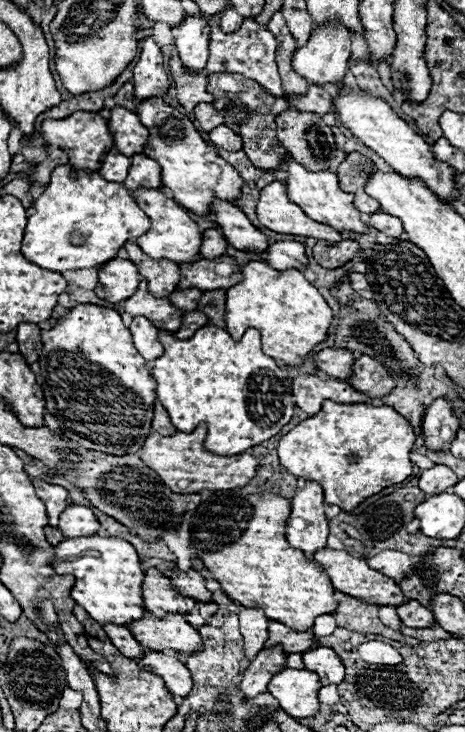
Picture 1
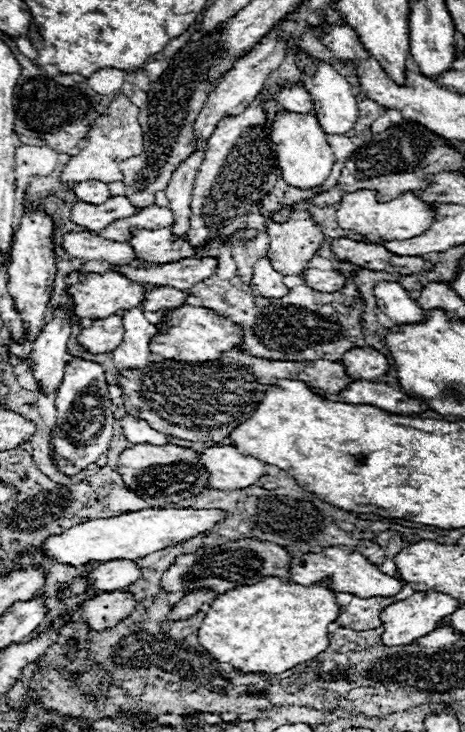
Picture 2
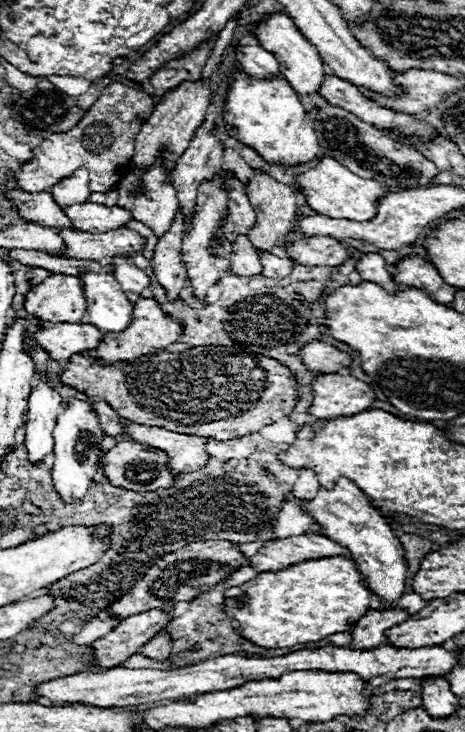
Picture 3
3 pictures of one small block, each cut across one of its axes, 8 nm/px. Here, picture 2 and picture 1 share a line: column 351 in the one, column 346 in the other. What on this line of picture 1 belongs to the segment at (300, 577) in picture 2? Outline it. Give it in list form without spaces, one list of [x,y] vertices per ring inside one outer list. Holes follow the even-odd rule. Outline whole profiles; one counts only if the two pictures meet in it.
[[[320,548],[320,550],[314,552],[314,560],[316,560],[320,566],[326,568],[326,572],[330,574],[332,584],[334,584],[334,588],[336,588],[338,592],[350,594],[350,596],[354,596],[354,598],[360,598],[360,600],[364,600],[364,602],[368,602],[368,604],[376,604],[376,606],[398,606],[398,604],[404,602],[404,594],[402,594],[400,586],[398,586],[392,578],[388,578],[388,576],[372,570],[372,568],[366,564],[364,558],[350,556],[346,550]]]

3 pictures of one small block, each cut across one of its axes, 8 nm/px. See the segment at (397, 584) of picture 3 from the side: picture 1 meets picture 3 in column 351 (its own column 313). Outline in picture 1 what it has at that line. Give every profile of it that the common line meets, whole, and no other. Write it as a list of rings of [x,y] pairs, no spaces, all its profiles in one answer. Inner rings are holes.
[[[304,482],[290,498],[290,516],[286,522],[286,540],[290,546],[312,554],[326,546],[328,518],[324,514],[324,490],[316,482]]]

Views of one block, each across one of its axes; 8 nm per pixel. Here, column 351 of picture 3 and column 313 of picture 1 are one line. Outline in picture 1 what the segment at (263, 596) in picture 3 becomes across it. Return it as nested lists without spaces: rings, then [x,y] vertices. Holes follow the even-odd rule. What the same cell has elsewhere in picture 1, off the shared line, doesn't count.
[[[232,490],[214,492],[194,510],[190,534],[198,558],[214,574],[214,578],[222,584],[222,590],[234,602],[240,602],[246,608],[260,608],[270,620],[282,622],[288,628],[308,630],[314,626],[316,616],[332,614],[338,602],[334,598],[334,586],[328,572],[320,568],[320,564],[316,564],[314,560],[306,558],[302,550],[288,546],[288,540],[284,540],[284,522],[288,520],[288,510],[288,500],[270,492],[248,496],[240,496]]]

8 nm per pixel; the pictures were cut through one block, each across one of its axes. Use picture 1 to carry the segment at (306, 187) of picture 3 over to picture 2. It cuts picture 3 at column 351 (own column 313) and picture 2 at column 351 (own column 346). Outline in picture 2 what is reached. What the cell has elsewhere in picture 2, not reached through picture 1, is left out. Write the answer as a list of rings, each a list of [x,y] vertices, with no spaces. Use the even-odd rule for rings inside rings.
[[[356,190],[342,198],[342,206],[336,212],[338,224],[344,230],[354,230],[372,242],[384,240],[408,240],[428,230],[434,220],[436,204],[426,204],[414,192],[406,192],[390,202],[378,202],[374,190]]]

